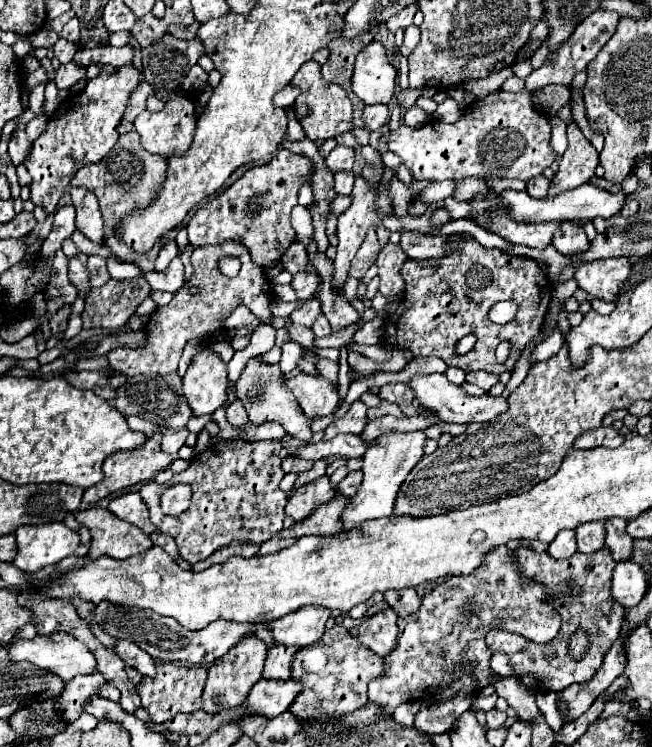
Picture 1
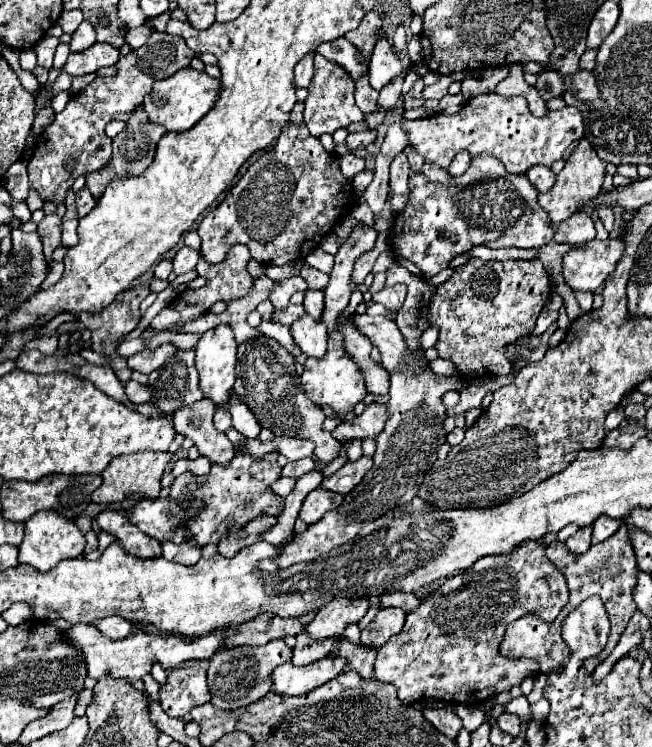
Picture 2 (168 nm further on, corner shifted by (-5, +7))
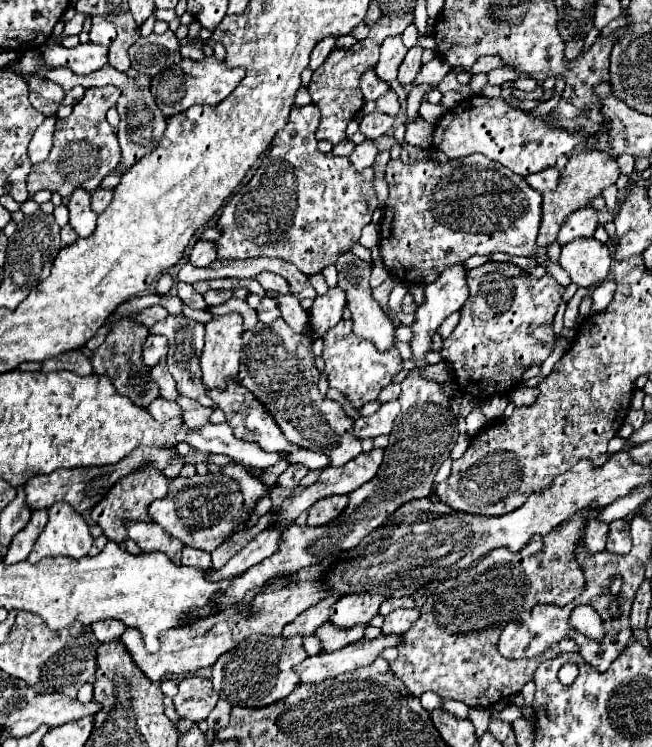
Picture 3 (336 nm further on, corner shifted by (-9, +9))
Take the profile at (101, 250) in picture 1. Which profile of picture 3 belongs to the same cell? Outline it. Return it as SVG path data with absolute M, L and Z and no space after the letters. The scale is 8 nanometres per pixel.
M178 282L177 291L179 298L196 309L205 309L206 303L202 294L196 292L191 284Z

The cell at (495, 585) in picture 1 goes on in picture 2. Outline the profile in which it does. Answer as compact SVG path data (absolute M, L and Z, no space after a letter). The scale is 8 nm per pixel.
M542 540L526 542L514 548L510 554L484 556L482 560L476 560L470 570L448 578L436 592L424 598L420 606L408 614L402 632L396 634L382 648L378 648L374 678L394 684L398 688L398 698L406 704L418 702L424 696L426 700L434 698L450 704L474 704L476 692L476 704L484 704L496 694L520 686L524 678L536 676L540 672L538 662L526 658L498 656L498 646L502 642L504 628L510 622L518 620L526 612L534 612L544 622L552 622L568 600L568 586L564 574L554 564L550 564L544 550L546 544Z

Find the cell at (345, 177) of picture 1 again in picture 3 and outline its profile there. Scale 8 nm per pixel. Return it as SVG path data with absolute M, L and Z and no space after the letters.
M366 140L366 142L362 142L362 144L356 146L356 150L350 156L350 162L352 162L352 166L356 170L364 170L364 168L372 166L376 154L378 154L378 150L376 150L374 142L372 140Z

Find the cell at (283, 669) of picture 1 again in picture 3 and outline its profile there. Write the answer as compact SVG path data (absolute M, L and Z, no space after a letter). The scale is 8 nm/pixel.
M328 622L322 624L314 636L320 640L322 648L320 648L320 654L322 652L334 652L334 650L340 650L348 644L354 644L364 636L364 628L366 626L354 626L350 630L338 630L336 626L330 626Z

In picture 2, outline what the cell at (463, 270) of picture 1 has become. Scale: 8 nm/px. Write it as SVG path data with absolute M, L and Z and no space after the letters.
M538 258L506 262L468 260L456 268L450 280L438 286L430 302L430 320L440 326L440 340L436 344L440 358L452 360L464 378L510 374L510 362L504 350L534 332L536 318L550 292L550 276Z

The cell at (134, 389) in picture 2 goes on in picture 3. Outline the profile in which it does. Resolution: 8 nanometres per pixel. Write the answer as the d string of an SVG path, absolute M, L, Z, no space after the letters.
M158 396L156 400L152 400L152 402L146 406L146 410L148 410L158 422L164 422L164 420L170 420L170 418L182 414L180 406L178 406L174 400L166 400L166 398L162 398L162 396Z

